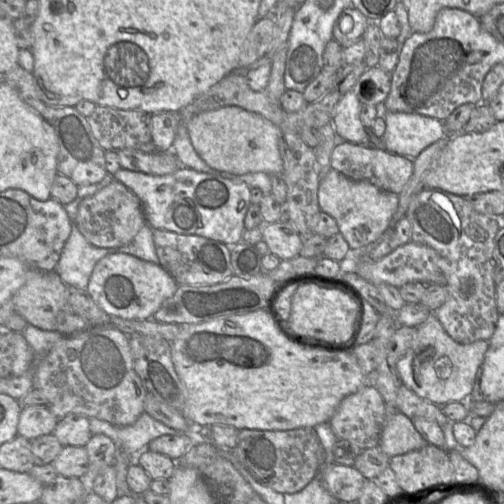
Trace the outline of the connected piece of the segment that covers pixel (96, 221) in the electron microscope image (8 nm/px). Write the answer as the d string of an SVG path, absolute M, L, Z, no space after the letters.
M117 180L84 198L79 204L76 217L80 233L90 244L99 248L118 248L129 244L145 224L141 200Z

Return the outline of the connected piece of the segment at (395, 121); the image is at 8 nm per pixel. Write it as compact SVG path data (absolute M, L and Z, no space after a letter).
M381 111L386 123L384 135L380 138L384 150L410 159L415 159L424 149L448 135L444 122L419 114Z

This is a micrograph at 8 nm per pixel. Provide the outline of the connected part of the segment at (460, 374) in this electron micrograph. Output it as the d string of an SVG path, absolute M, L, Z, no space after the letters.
M431 313L417 327L410 349L397 361L396 373L402 385L431 403L442 406L451 402L459 402L471 393L477 371L484 362L488 347L489 342L485 340L470 344L455 342L446 333L434 313Z

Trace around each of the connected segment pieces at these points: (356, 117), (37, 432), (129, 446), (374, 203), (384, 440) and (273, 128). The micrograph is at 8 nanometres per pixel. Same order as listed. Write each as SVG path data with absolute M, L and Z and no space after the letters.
M349 90L340 99L332 113L332 124L336 135L356 145L370 145L366 128L360 120L361 103L356 94Z
M35 405L22 408L18 423L18 435L33 440L36 437L53 433L59 418L48 406Z
M143 412L140 417L131 425L115 426L104 420L89 418L90 431L92 435L104 434L116 444L119 450L129 457L137 456L148 443L162 435L185 434L166 426L160 421Z
M331 168L319 182L318 204L322 212L336 220L349 248L357 249L377 241L384 234L398 208L399 199L393 192L381 190L368 181L354 181Z
M395 412L386 420L379 442L379 446L389 457L418 450L427 444L413 421L401 412Z
M237 106L222 107L195 115L187 124L192 146L211 168L234 175L262 172L282 175L279 128L260 114Z

